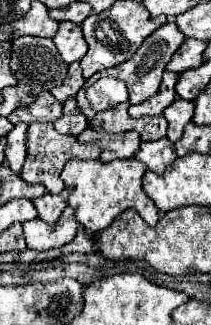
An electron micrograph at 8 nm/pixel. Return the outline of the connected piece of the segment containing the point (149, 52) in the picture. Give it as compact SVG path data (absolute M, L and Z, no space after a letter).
M169 21L169 23L161 25L155 33L151 33L151 35L145 39L145 41L141 43L141 47L137 49L137 53L135 53L131 59L127 59L125 63L117 65L117 67L105 69L103 73L99 71L99 73L93 75L91 79L95 81L95 79L99 79L101 75L111 75L111 77L115 77L115 79L123 79L123 81L127 83L127 89L129 89L129 101L131 101L133 105L135 105L135 103L141 103L141 101L149 99L149 97L159 89L161 77L163 77L163 71L165 71L165 65L171 61L173 53L183 45L183 41L185 41L183 33L179 33L177 25L175 25L173 21Z

